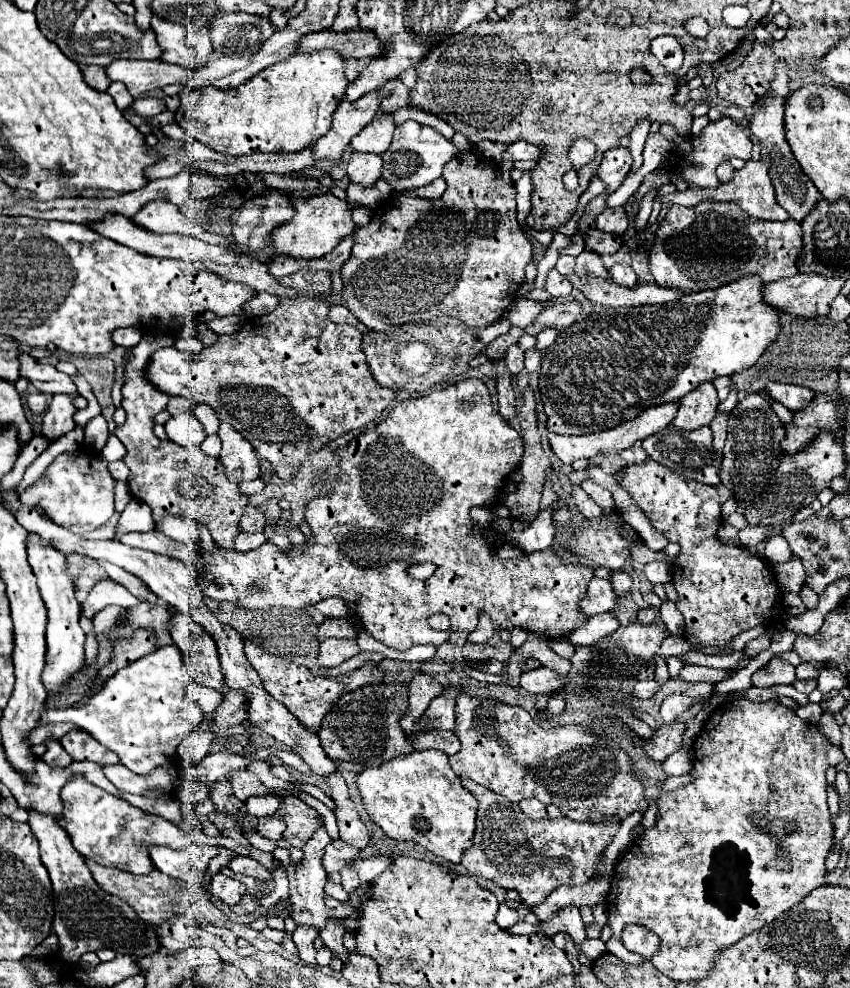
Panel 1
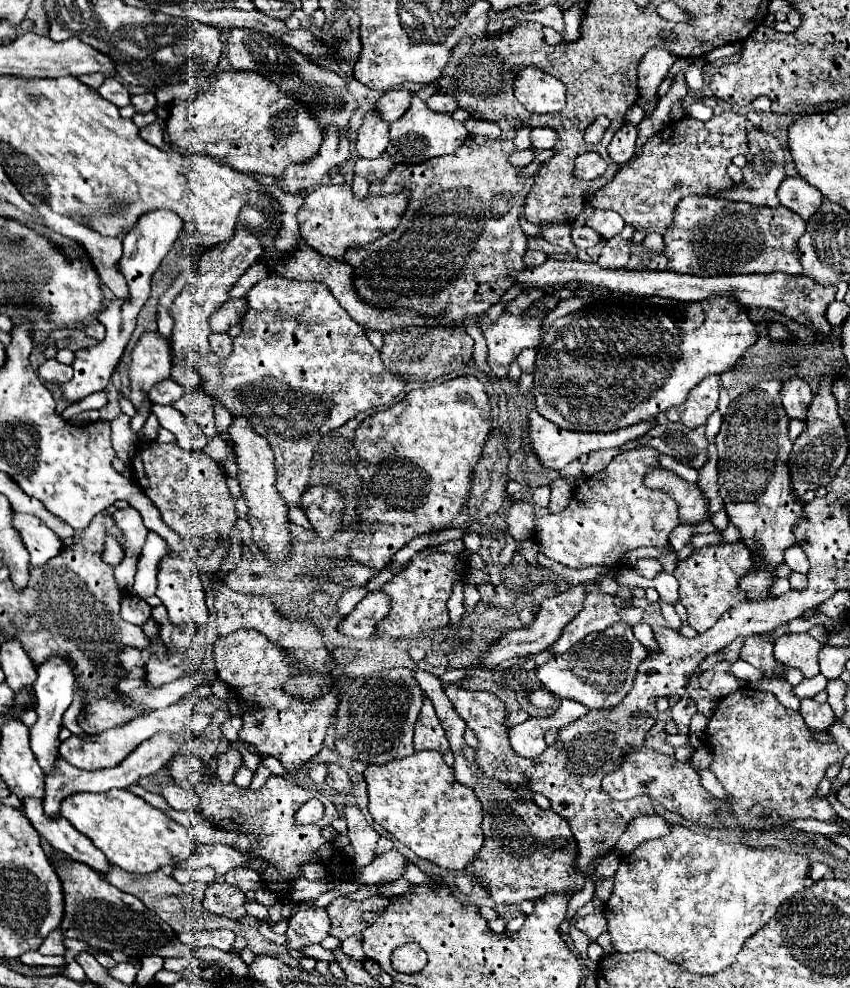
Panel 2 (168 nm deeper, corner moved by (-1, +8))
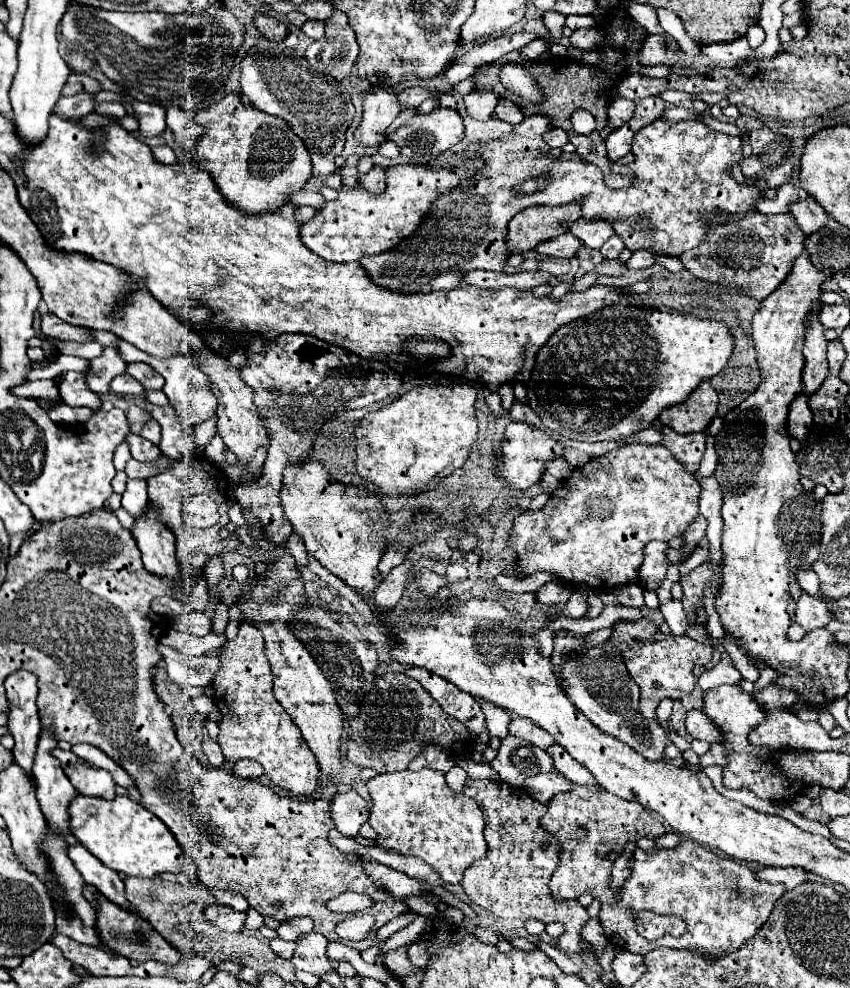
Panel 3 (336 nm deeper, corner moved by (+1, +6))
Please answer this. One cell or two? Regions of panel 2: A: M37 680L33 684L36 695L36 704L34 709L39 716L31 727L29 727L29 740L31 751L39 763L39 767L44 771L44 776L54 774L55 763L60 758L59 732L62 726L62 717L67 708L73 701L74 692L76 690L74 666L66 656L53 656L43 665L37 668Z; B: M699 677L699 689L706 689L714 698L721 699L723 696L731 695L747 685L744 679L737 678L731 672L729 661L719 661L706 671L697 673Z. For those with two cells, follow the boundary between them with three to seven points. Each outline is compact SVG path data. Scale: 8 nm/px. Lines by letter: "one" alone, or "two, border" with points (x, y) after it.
A: one
B: one

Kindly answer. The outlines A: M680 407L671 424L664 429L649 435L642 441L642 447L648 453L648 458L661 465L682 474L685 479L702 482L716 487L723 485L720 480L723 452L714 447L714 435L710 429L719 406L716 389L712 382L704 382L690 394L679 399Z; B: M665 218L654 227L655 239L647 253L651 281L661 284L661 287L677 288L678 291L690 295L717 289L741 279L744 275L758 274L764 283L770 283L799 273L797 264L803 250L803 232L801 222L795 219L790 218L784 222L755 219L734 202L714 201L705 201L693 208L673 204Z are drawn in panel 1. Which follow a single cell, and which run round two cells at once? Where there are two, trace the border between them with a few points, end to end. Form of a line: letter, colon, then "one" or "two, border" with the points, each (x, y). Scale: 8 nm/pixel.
A: two, border (671, 424), (673, 423), (679, 429), (690, 430), (696, 429), (699, 426), (708, 426)
B: one

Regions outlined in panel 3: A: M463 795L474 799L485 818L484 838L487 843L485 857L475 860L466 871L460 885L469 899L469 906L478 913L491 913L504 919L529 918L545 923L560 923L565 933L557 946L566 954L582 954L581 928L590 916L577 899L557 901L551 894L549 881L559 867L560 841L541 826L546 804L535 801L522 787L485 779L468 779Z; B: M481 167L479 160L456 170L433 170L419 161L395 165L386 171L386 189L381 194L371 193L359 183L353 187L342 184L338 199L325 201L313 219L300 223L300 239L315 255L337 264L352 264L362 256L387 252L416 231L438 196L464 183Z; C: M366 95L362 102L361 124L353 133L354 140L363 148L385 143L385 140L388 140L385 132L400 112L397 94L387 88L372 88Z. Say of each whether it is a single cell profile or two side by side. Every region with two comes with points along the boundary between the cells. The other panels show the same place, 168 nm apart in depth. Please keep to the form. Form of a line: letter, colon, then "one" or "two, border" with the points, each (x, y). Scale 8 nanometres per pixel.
A: one
B: one
C: one

